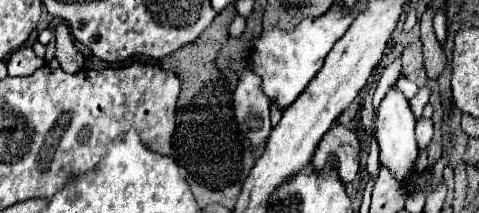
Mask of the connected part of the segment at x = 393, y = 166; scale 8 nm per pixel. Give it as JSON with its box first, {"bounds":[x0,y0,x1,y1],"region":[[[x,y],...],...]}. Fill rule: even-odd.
{"bounds":[376,86,418,184],"region":[[[390,86],[386,96],[380,102],[380,108],[378,108],[376,138],[378,138],[378,144],[380,144],[380,164],[388,166],[392,176],[396,180],[400,180],[402,184],[410,178],[412,162],[418,154],[418,144],[416,144],[416,138],[414,138],[414,124],[416,124],[416,118],[412,116],[412,110],[408,106],[406,96],[402,94],[400,88]]]}

